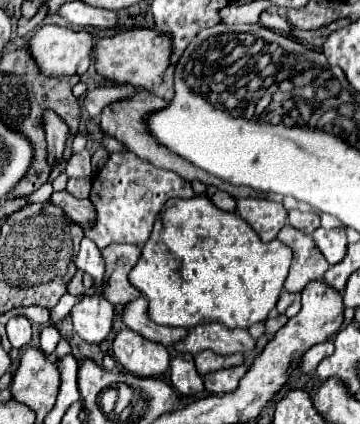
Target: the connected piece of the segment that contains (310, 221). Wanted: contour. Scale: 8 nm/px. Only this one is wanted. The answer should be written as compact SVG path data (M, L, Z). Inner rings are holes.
M291 209L289 211L289 225L303 231L303 233L313 233L319 227L319 217L311 211L299 211Z

